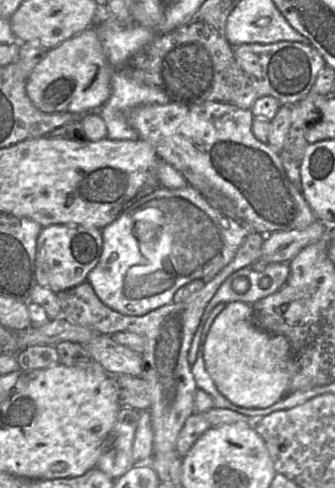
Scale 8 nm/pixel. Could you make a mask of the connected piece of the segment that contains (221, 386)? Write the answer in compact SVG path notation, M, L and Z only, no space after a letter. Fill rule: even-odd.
M234 301L227 303L215 319L205 343L204 361L217 389L233 404L245 408L265 408L285 396L297 364L289 341L282 335L268 333L253 320L252 305Z

